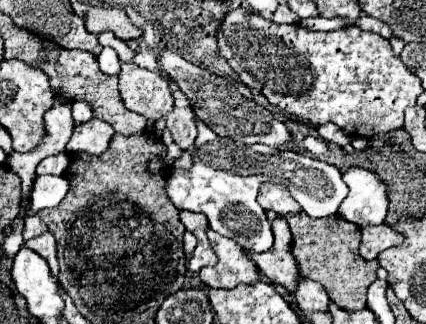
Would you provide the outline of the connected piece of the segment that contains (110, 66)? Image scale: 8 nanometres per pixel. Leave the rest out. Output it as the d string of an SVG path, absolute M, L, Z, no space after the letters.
M108 46L100 52L98 64L100 64L100 70L108 75L117 75L120 72L120 68L122 68L122 62L120 62L116 50L108 48Z

